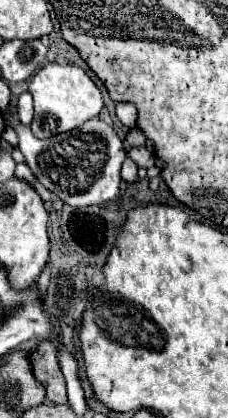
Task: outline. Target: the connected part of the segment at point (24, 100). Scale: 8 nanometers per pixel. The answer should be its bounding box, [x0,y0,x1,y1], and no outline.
[18,91,34,125]

